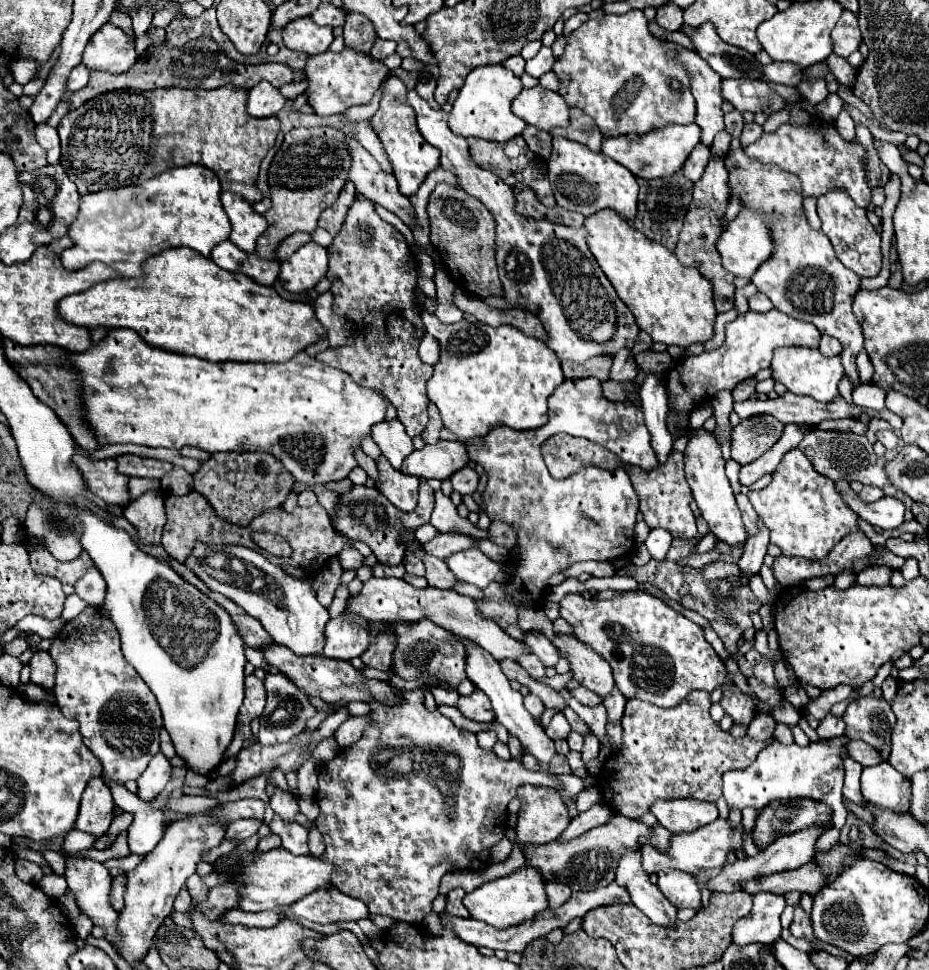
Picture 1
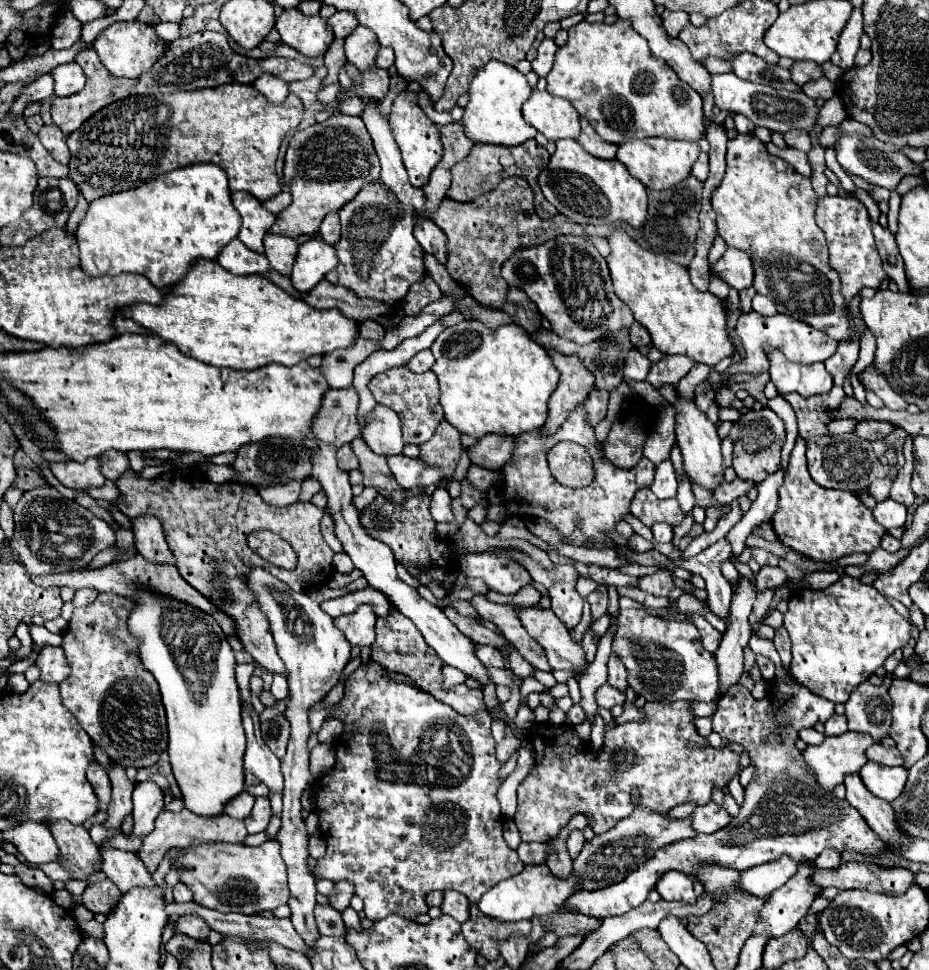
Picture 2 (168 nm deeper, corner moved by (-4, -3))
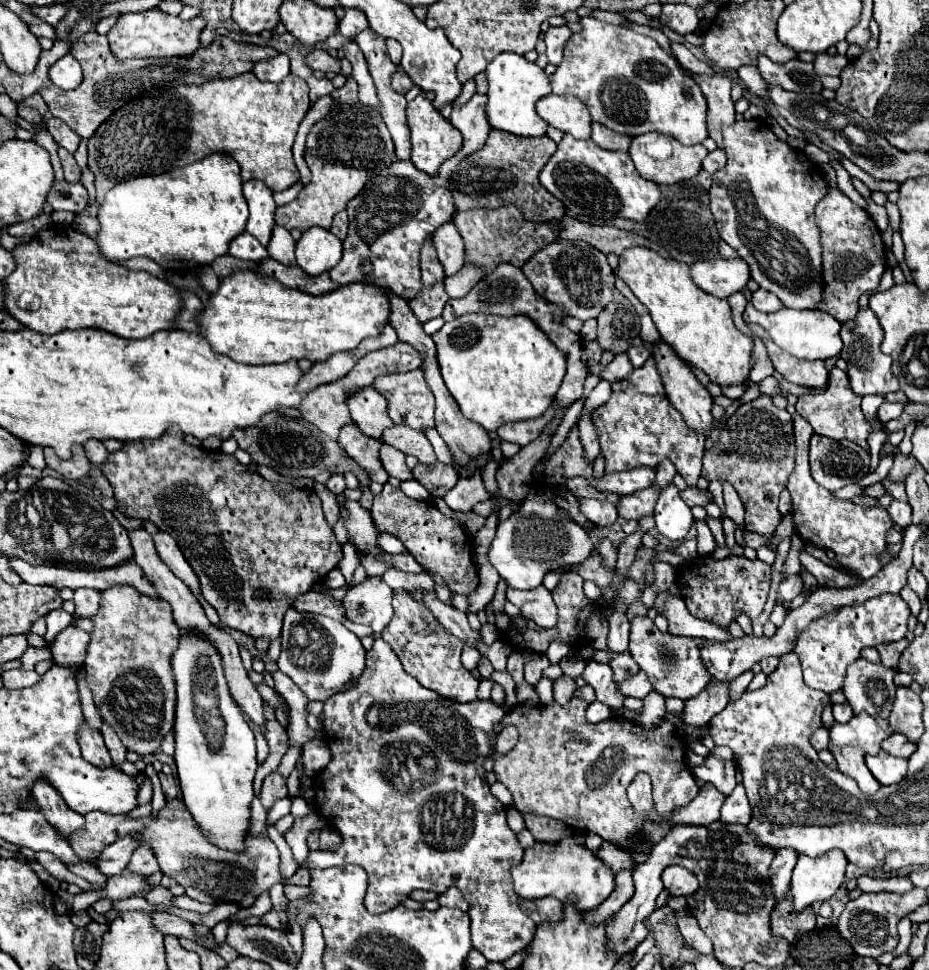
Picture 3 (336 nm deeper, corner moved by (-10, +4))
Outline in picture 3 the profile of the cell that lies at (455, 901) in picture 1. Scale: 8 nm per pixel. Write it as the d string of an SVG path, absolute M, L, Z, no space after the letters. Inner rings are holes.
M450 887L446 893L440 893L438 895L438 903L442 907L456 907L456 909L462 909L462 911L468 911L468 903L464 899L464 895L460 893L458 887Z

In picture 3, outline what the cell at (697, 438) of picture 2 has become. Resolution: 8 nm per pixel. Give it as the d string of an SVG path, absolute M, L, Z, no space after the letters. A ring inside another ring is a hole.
M660 341L658 347L654 347L654 359L658 363L666 395L668 395L670 403L678 409L678 413L682 415L682 419L686 421L686 425L694 433L710 435L712 425L714 425L714 417L712 417L712 405L714 405L714 401L712 401L708 389L700 385L700 381L694 377L694 373L688 369L688 365L670 349L670 345L664 345L664 341Z

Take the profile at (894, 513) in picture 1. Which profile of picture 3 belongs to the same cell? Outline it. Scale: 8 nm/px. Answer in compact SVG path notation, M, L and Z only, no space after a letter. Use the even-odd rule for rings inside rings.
M894 499L890 503L890 507L888 507L888 513L890 513L892 521L902 525L902 527L908 527L912 523L912 507L908 503L904 503L904 501Z

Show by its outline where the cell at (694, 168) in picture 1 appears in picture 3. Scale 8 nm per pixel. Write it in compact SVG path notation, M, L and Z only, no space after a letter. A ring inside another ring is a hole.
M716 149L716 151L708 153L708 155L706 155L706 159L702 161L702 169L704 169L704 171L708 171L710 175L712 175L712 173L716 173L718 169L722 169L724 165L726 165L726 153L724 153L722 149Z

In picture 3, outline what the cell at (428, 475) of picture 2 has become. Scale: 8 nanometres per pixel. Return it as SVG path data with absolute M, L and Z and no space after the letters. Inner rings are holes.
M384 443L382 449L380 449L380 459L382 459L384 469L386 469L392 477L396 477L396 479L400 479L400 481L408 481L408 479L414 477L414 475L412 475L412 469L408 469L408 465L406 465L406 455L404 455L400 449L396 449L396 447Z

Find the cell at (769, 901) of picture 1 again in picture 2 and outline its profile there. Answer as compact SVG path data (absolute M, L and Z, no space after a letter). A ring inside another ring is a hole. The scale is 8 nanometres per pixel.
M802 864L782 888L770 894L758 916L758 932L768 930L770 936L784 936L798 926L816 896L822 892L822 888L810 880L814 870L814 864Z

